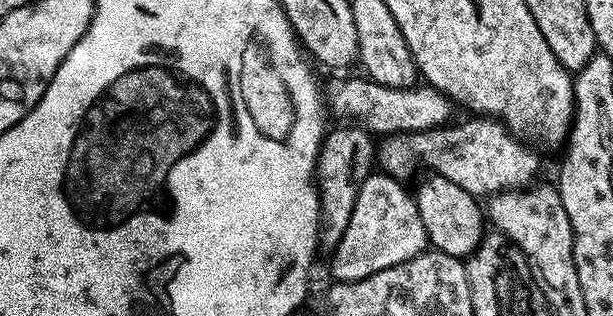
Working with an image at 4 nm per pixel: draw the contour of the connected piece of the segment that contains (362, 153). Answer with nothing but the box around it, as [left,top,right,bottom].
[317,122,375,250]

